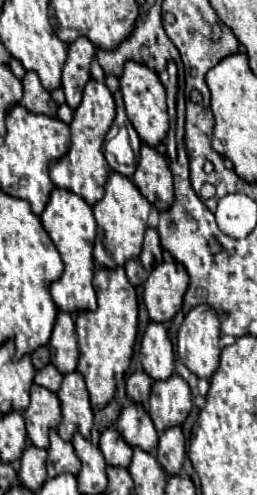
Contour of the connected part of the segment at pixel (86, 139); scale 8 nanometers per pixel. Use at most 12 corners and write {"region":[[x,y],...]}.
{"region":[[95,80],[73,112],[71,150],[51,164],[57,188],[89,206],[111,168],[103,156],[115,100]]}

